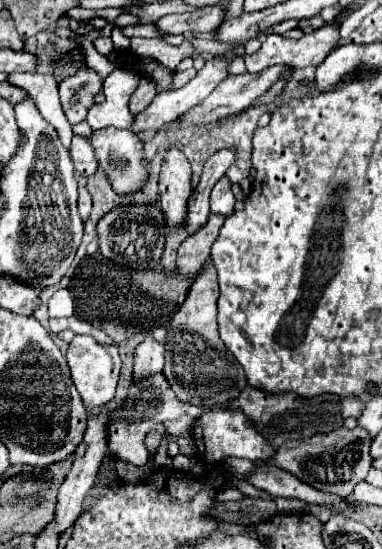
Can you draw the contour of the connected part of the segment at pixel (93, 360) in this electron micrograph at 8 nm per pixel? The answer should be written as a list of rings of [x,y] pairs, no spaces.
[[[78,334],[72,338],[68,352],[66,352],[66,362],[70,368],[72,382],[84,402],[84,406],[94,408],[110,402],[114,398],[114,390],[118,384],[118,372],[120,372],[120,354],[116,346],[110,344],[98,344],[92,336]]]

